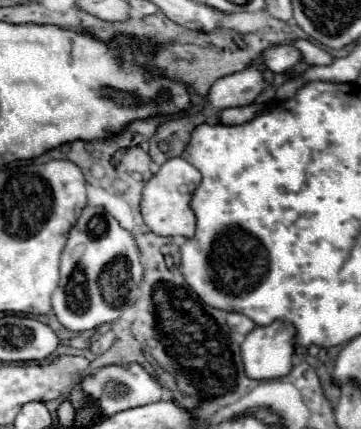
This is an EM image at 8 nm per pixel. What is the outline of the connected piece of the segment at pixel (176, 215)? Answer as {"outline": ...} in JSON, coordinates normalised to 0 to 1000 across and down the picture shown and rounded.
{"outline":[[[507,366],[463,371],[435,399],[435,408],[424,408],[396,436],[391,497],[396,497],[402,524],[446,552],[490,552],[490,548],[518,552],[518,557],[535,552],[540,548],[540,497],[529,497],[524,469],[551,422],[557,422],[557,403],[529,380],[518,380]]]}

